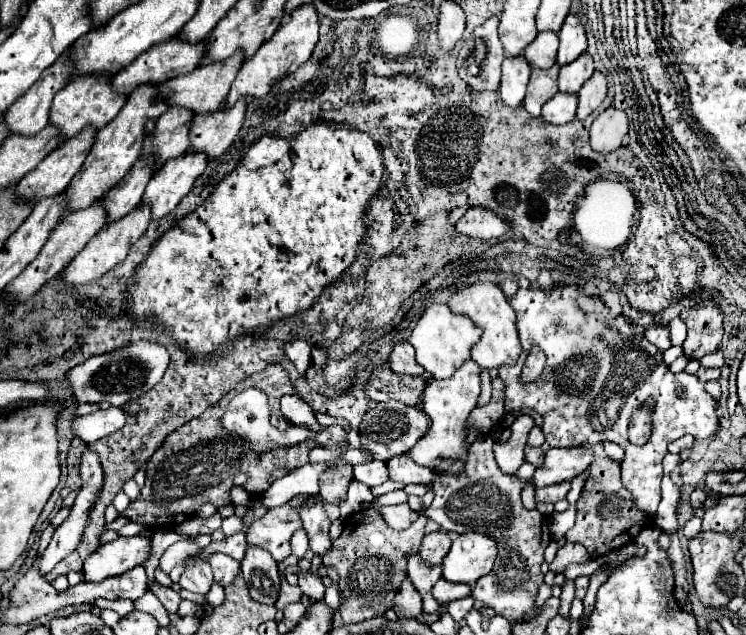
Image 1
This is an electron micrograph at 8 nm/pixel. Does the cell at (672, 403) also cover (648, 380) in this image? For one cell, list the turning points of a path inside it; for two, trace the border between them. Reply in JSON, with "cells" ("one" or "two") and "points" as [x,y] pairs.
{"cells":"one","points":[[663,386]]}

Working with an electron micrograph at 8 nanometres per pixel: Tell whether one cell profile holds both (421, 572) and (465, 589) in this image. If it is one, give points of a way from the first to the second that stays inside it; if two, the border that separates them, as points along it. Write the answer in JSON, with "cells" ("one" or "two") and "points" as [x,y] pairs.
{"cells":"two","points":[[441,605],[434,598],[432,590],[433,587],[436,585],[436,582],[438,582],[438,580],[441,580],[443,577]]}

